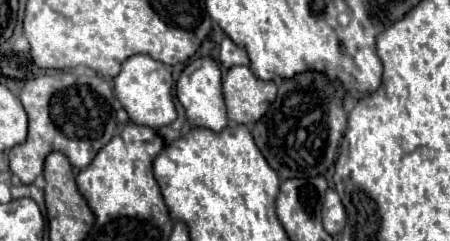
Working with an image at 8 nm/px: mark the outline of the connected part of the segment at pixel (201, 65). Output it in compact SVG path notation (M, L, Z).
M212 58L194 60L184 68L184 72L176 84L176 96L186 110L186 118L190 122L190 126L212 126L212 130L224 130L224 126L228 126L220 78L222 78L220 66Z

